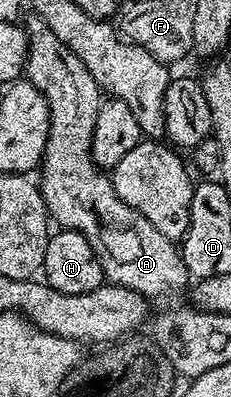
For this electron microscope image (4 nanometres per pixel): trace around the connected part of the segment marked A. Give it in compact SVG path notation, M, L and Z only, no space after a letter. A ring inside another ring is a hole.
M36 16L29 20L24 25L30 39L24 77L46 96L50 112L46 150L40 166L40 188L49 220L55 226L74 229L88 239L102 268L102 276L109 284L128 287L147 299L162 297L177 289L185 290L188 274L179 246L160 235L140 211L128 207L128 203L116 195L113 180L92 159L92 127L96 127L96 115L103 103L96 79L92 79L88 67L52 35L48 23Z

